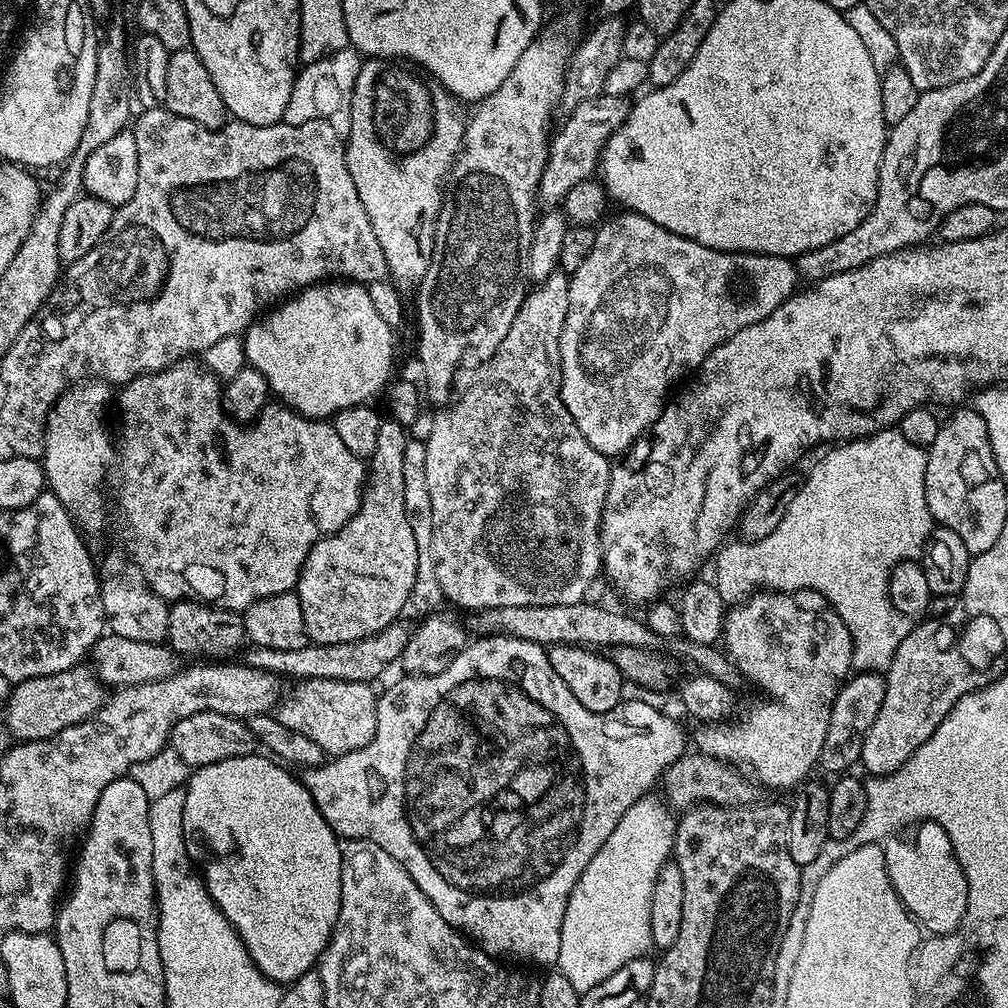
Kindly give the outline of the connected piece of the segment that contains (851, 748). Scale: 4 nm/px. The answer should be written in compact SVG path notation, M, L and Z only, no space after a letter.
M857 671L855 675L841 684L840 693L836 695L836 701L833 702L830 710L826 742L822 742L818 761L821 769L824 767L828 772L844 774L860 764L866 734L870 730L870 726L874 726L874 718L878 718L878 710L882 710L887 685L887 679L881 673L862 671Z

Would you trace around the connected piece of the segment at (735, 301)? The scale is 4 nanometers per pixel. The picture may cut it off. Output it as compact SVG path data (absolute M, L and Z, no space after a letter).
M624 210L621 213L621 216L610 217L611 215L609 215L596 228L594 246L590 250L590 254L586 254L586 262L582 262L582 266L578 266L578 270L571 273L568 286L570 306L560 335L560 393L562 394L562 402L566 402L566 410L570 410L570 418L574 418L578 430L582 430L582 438L586 438L586 442L590 442L590 446L594 446L594 450L598 450L602 455L609 458L616 458L627 452L637 440L651 429L664 410L672 383L679 376L685 375L684 377L687 377L689 373L699 368L700 364L719 344L726 342L738 330L742 330L754 322L762 322L762 318L774 314L774 310L778 310L778 306L782 306L782 302L791 298L798 288L796 265L787 256L764 256L760 252L723 252L717 248L702 246L696 240L674 234L670 230L658 226L658 222L650 222L650 218L637 212Z

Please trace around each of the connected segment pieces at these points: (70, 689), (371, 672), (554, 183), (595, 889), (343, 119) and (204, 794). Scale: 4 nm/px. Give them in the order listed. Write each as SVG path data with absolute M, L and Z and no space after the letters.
M84 666L67 668L65 672L21 680L9 691L6 707L9 737L17 741L45 740L57 736L66 726L88 720L104 707L105 685L100 683L95 672Z
M397 622L395 624L391 624L390 626L386 626L382 630L378 630L378 634L370 634L366 638L362 638L361 640L355 640L354 642L350 642L349 644L314 644L308 643L305 648L302 650L270 650L269 648L257 648L255 646L249 647L249 652L242 656L243 663L246 663L251 668L264 669L267 672L275 672L277 674L281 674L283 676L296 676L297 681L301 680L345 680L346 682L358 682L359 684L368 684L369 682L373 682L372 680L376 680L380 675L383 674L384 671L387 670L391 664L395 665L397 661L400 659L400 655L402 654L402 650L406 650L406 642L410 642L410 638L412 637L413 629L411 627L407 628L404 625L404 622Z
M601 94L582 102L567 115L568 121L551 137L548 145L548 161L540 179L538 200L541 205L561 205L566 194L570 194L570 190L574 190L578 182L589 179L597 171L608 139L627 122L630 111L629 101L624 101L620 96L608 95Z
M659 795L644 796L622 818L618 818L618 826L610 833L610 838L602 842L602 850L590 858L590 866L582 870L582 878L568 895L566 918L560 921L560 959L558 970L582 994L594 986L614 970L626 966L626 962L636 960L652 948L650 938L650 898L654 894L654 882L664 864L669 863L673 855L672 847L676 841L677 817L673 809Z
M351 46L338 50L333 56L305 63L296 73L284 120L289 124L325 120L334 126L334 130L347 134L352 122L354 82L358 82L361 63L361 53Z
M237 758L214 762L208 768L195 769L188 776L184 788L184 841L189 856L195 858L202 865L204 885L212 901L220 907L224 917L232 924L233 930L240 935L240 940L246 946L252 963L260 969L260 973L270 980L277 982L291 982L297 980L304 972L313 971L318 961L324 955L324 949L332 938L336 929L340 903L342 902L342 858L338 854L341 841L335 832L329 829L326 818L320 816L318 806L313 804L311 794L305 789L303 783L292 776L288 776L287 767L275 768L275 759L256 760L257 758Z

